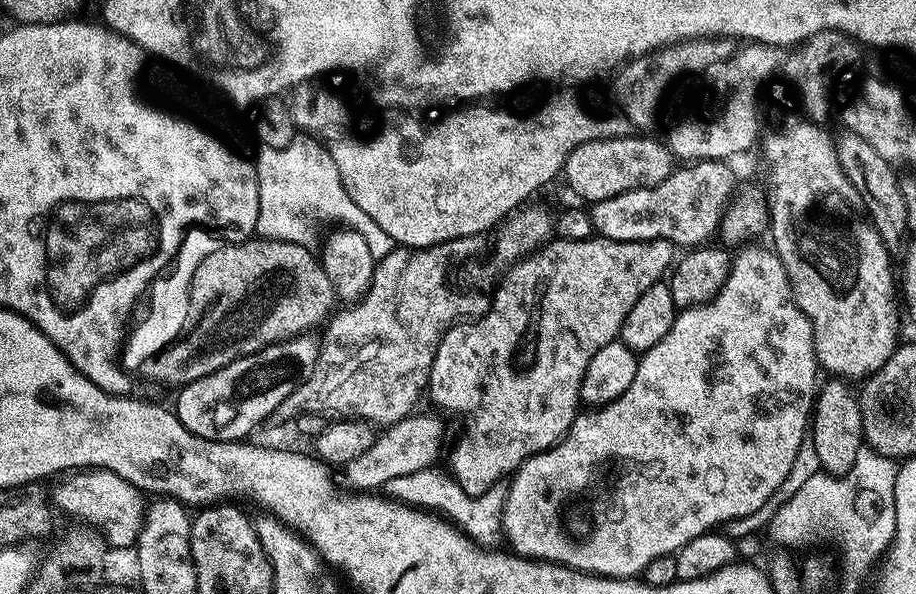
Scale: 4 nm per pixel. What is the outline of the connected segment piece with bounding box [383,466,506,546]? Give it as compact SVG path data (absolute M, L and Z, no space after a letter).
M435 467L422 469L409 476L394 478L386 482L383 491L392 500L402 505L411 506L419 510L427 510L439 514L455 524L464 535L469 536L477 546L492 546L502 536L502 517L504 514L504 498L506 488L503 483L495 484L489 492L481 496L471 496L458 486L458 482L451 475L435 472Z

